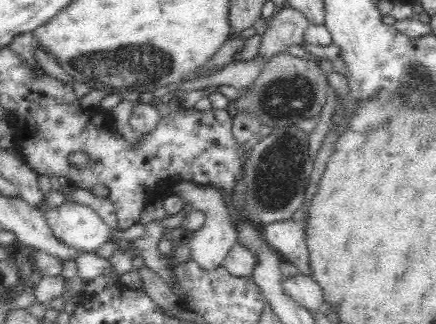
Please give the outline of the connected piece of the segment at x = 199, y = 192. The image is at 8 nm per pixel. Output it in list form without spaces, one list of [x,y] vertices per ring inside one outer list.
[[[184,178],[176,180],[172,185],[173,193],[178,194],[186,203],[191,203],[196,210],[202,210],[206,221],[204,227],[198,229],[189,241],[190,257],[194,260],[202,271],[212,271],[223,265],[224,258],[237,243],[234,217],[230,208],[227,207],[224,193],[217,189],[199,187],[197,183]]]

